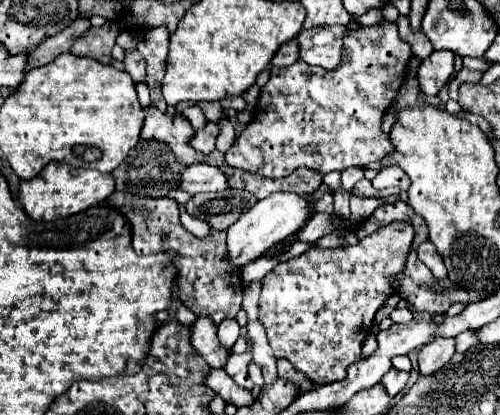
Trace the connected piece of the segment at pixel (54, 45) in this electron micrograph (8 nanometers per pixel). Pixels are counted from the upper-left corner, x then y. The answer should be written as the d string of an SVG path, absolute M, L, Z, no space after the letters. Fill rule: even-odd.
M78 17L70 27L66 27L66 31L46 39L34 51L28 53L26 71L32 67L42 67L42 65L54 61L54 57L58 57L60 53L66 53L72 47L72 43L78 39L78 35L82 35L82 31L88 31L88 29L90 29L90 21L86 17Z

